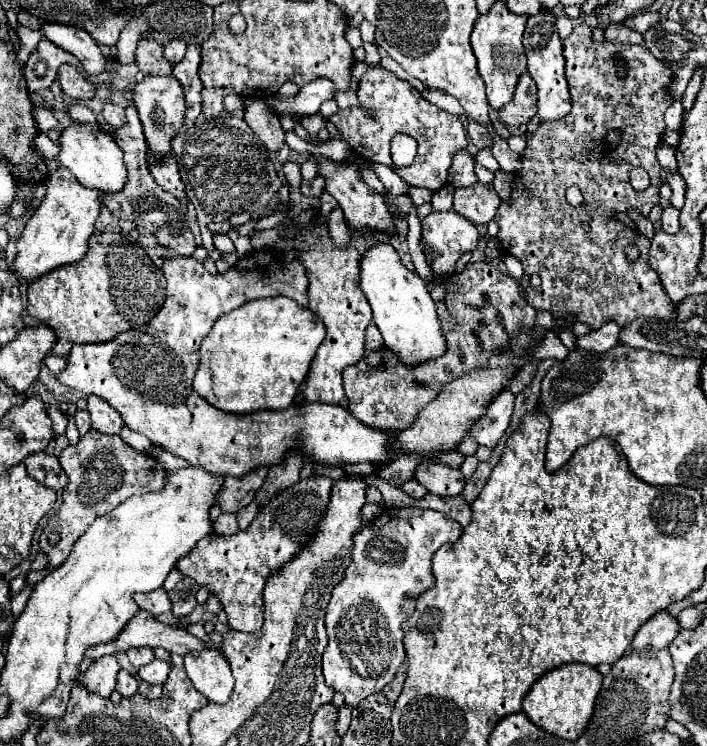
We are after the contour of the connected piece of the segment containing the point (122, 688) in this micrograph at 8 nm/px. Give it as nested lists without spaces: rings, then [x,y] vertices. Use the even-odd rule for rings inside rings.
[[[119,670],[117,674],[117,692],[125,698],[137,694],[137,680],[127,670]]]

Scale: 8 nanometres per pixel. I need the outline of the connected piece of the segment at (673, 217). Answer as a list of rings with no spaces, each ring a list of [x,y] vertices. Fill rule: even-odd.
[[[667,206],[663,208],[663,218],[661,218],[661,224],[663,224],[663,230],[665,232],[671,232],[675,234],[679,230],[679,210],[675,206]]]

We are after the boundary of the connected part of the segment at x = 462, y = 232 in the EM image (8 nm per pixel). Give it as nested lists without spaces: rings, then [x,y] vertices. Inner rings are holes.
[[[431,212],[423,218],[423,244],[435,276],[453,274],[457,260],[479,244],[479,230],[467,218],[449,212]]]

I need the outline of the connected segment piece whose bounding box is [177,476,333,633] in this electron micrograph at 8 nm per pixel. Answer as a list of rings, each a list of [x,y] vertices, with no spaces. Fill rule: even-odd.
[[[325,476],[297,482],[263,506],[247,530],[227,536],[213,532],[199,540],[187,556],[179,558],[177,568],[183,576],[193,578],[197,584],[205,584],[209,592],[219,596],[233,630],[258,632],[263,625],[263,586],[273,572],[287,566],[305,544],[313,540],[317,526],[327,512],[331,486],[333,480]]]

